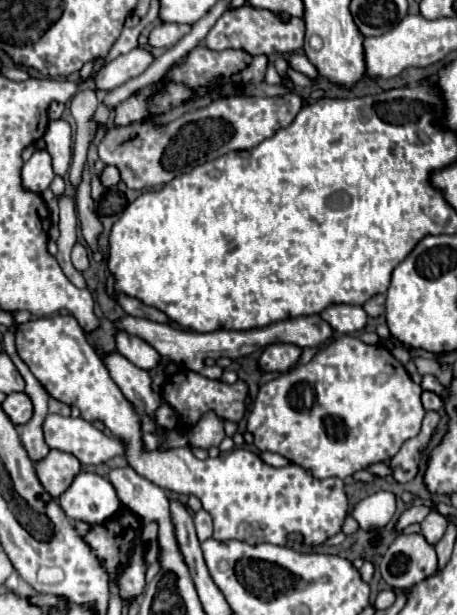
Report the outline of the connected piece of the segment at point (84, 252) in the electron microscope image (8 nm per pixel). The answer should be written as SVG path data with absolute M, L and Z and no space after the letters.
M80 243L74 245L74 249L72 249L72 263L74 263L74 267L76 267L78 271L86 271L86 269L90 267L88 249L86 249L84 245L80 245Z

